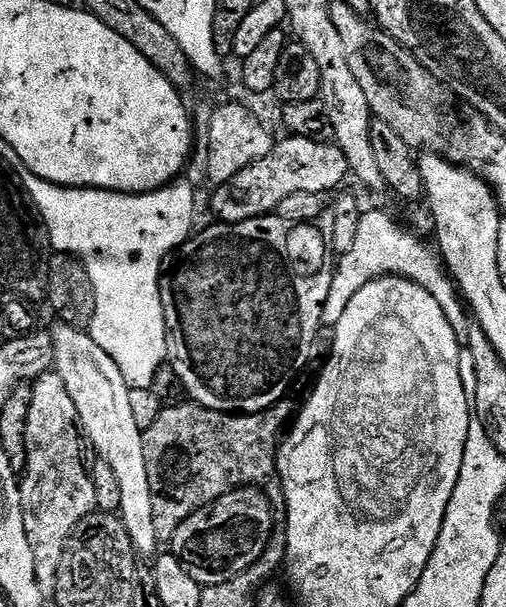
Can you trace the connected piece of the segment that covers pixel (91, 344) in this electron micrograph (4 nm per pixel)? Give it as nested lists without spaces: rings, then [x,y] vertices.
[[[57,324],[51,330],[53,336],[53,361],[55,373],[63,376],[75,408],[79,408],[81,429],[87,435],[96,457],[111,464],[115,476],[119,479],[121,523],[133,541],[138,555],[156,555],[159,550],[155,532],[155,516],[151,512],[151,484],[147,480],[147,460],[143,456],[143,431],[135,424],[135,415],[131,413],[131,396],[119,364],[95,344],[95,340],[84,329],[76,326]]]

